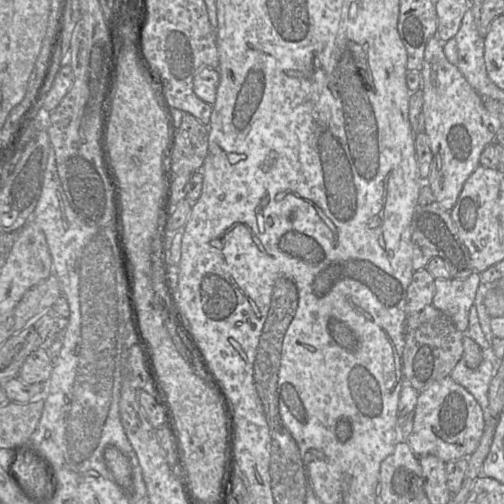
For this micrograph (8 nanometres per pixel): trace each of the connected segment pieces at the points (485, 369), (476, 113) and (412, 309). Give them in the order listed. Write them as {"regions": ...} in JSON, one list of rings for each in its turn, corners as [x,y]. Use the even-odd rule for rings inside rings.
{"regions":[[[[462,358],[452,370],[450,377],[473,395],[485,414],[489,411],[489,385],[497,368],[498,366],[493,369],[492,362],[483,359],[476,369],[471,369]]],[[[436,35],[427,42],[420,72],[424,133],[429,139],[433,155],[426,183],[431,188],[435,201],[443,209],[450,211],[465,181],[480,166],[480,156],[484,148],[494,141],[503,125],[486,109],[482,97],[458,68],[447,60],[443,52],[444,43]]],[[[425,269],[414,271],[407,289],[405,313],[410,316],[432,305],[435,294],[435,278]]]]}

